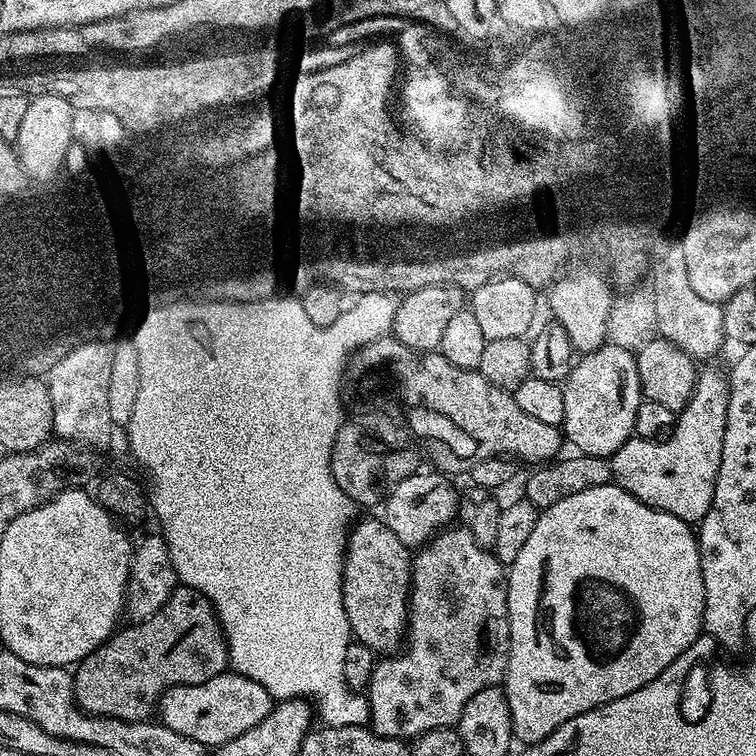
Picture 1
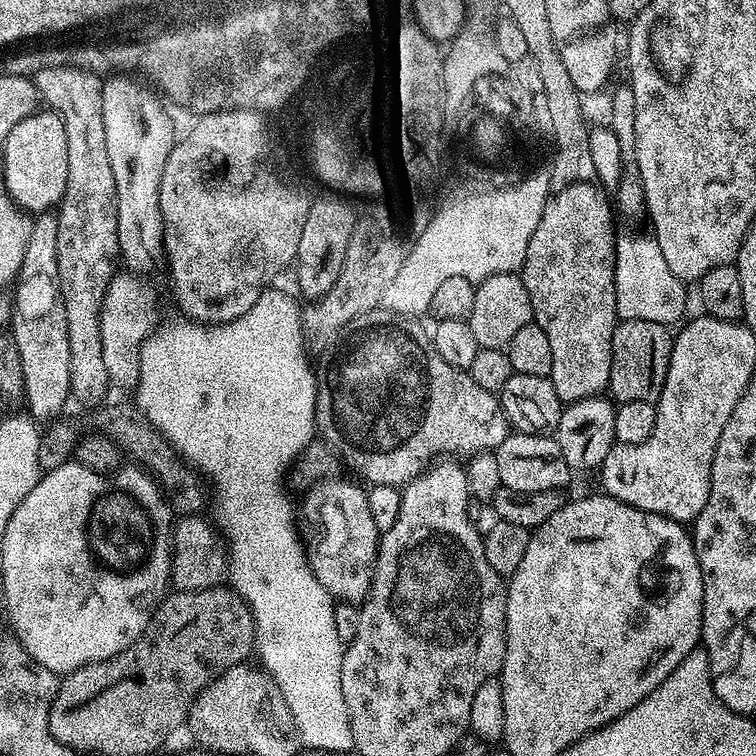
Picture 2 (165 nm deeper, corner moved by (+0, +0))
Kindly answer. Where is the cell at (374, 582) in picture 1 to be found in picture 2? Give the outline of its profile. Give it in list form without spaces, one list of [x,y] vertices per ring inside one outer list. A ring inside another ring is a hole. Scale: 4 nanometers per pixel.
[[[325,478],[315,486],[307,489],[308,501],[304,504],[304,512],[308,515],[308,520],[312,524],[316,524],[312,528],[312,544],[310,540],[310,551],[308,552],[308,564],[312,568],[313,574],[318,578],[318,582],[329,594],[340,602],[360,602],[367,597],[371,586],[374,569],[376,566],[376,555],[380,553],[380,537],[382,532],[376,528],[374,522],[374,515],[370,512],[370,502],[368,501],[368,493],[364,488],[360,489],[358,485],[351,484],[348,480],[332,480],[336,478]]]

